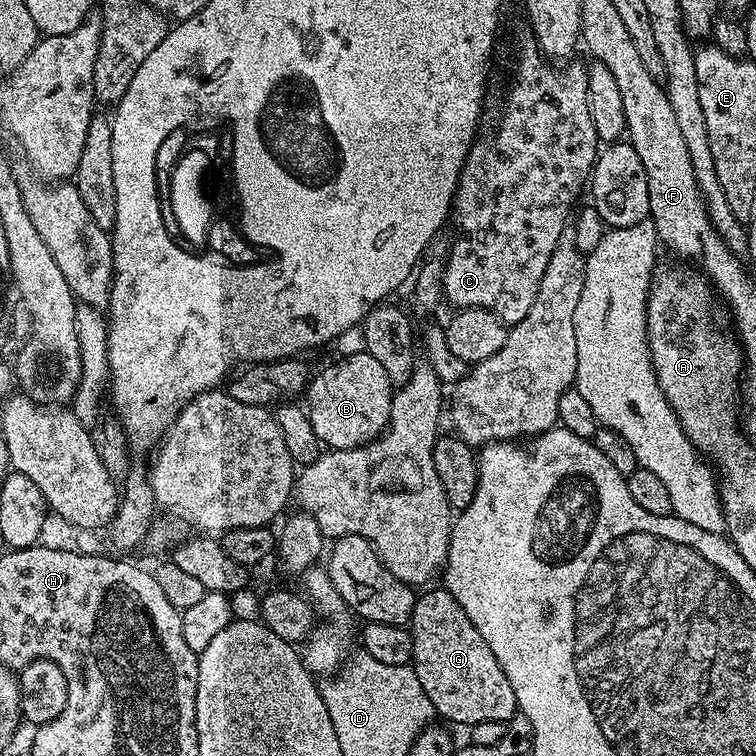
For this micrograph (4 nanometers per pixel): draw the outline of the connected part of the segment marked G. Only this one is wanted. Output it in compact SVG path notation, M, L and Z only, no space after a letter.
M432 587L424 590L429 592L421 591L417 595L410 631L414 642L411 666L418 674L418 682L422 682L422 690L426 690L426 698L430 698L433 713L437 717L445 716L446 719L465 726L491 720L505 722L511 720L517 715L518 709L514 686L510 686L510 678L502 674L502 666L498 666L498 658L494 658L490 646L486 646L482 634L478 634L478 630L474 627L474 622L466 618L466 610L462 610L462 606L454 602L454 598L444 587Z

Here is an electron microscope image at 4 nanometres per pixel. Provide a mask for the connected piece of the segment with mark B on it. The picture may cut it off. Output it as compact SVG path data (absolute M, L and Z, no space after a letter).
M369 352L341 357L334 362L317 375L315 373L309 381L304 396L306 411L321 445L330 450L352 449L375 440L388 427L394 385L386 370L379 364L378 358L374 358Z

